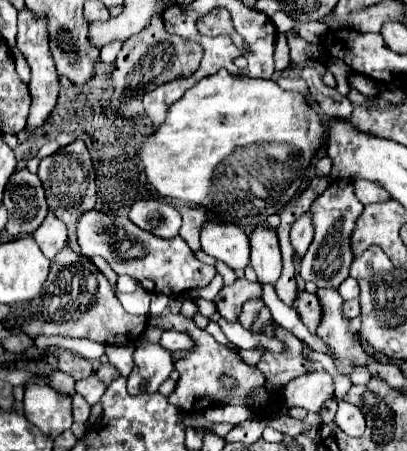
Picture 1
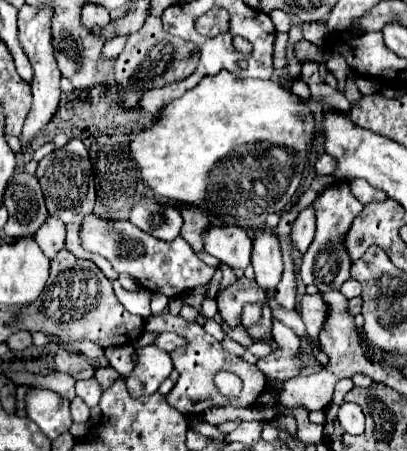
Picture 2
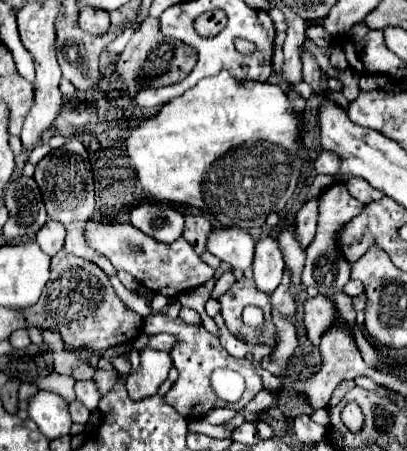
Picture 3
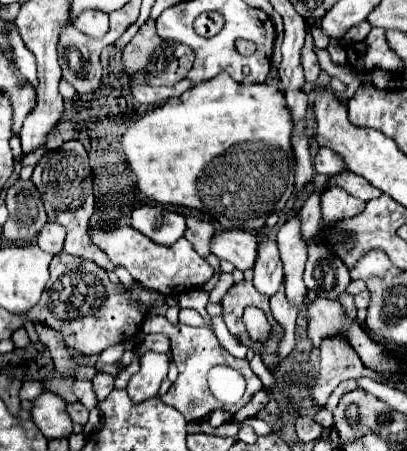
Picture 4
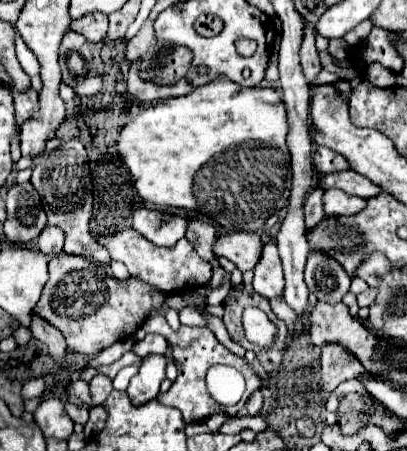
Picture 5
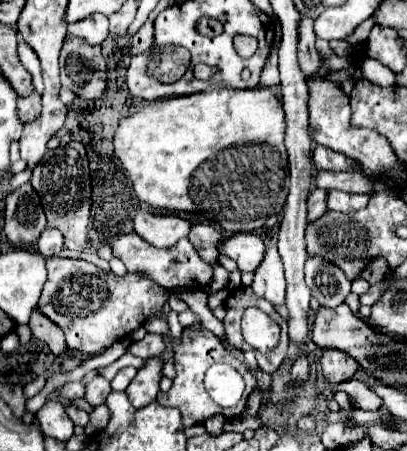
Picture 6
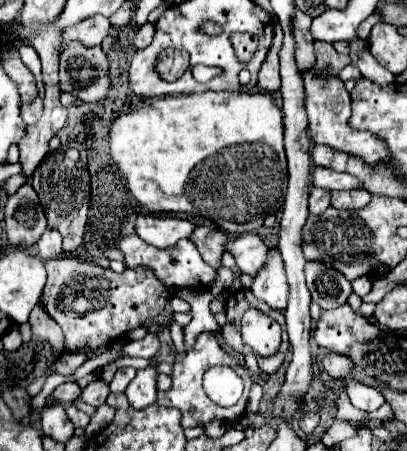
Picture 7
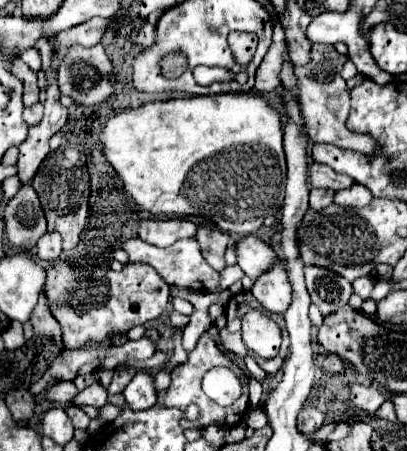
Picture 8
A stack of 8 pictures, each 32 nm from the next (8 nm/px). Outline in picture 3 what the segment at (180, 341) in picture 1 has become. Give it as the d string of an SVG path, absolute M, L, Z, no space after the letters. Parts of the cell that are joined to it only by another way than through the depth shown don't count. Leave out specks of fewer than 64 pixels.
M156 334L156 336L152 336L150 338L150 342L148 342L148 346L150 348L156 348L156 350L164 350L164 352L170 352L174 346L176 346L176 336L172 336L172 334Z

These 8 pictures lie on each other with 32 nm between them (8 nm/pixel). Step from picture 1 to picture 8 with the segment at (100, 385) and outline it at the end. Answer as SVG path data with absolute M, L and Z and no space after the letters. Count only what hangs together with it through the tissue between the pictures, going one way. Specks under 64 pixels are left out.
M60 382L60 384L56 384L54 388L50 388L48 390L48 394L46 394L46 400L50 400L50 402L56 402L56 404L70 404L72 400L74 400L74 396L78 394L78 390L76 390L76 386L74 386L74 382Z

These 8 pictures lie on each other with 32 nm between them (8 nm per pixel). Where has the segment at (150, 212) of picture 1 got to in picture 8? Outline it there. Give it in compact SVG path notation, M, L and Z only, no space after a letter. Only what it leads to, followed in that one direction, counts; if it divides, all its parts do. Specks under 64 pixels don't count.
M172 218L172 220L140 220L138 222L138 236L158 248L166 248L170 244L174 244L176 240L182 238L192 238L196 234L198 226L188 222L188 220L180 220L180 218Z

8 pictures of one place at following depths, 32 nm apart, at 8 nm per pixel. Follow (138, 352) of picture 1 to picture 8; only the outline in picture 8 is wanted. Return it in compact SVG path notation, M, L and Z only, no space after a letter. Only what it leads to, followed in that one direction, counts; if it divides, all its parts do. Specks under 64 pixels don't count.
M148 370L136 372L132 382L124 390L126 402L132 410L152 408L156 404L156 388L154 388L154 374Z

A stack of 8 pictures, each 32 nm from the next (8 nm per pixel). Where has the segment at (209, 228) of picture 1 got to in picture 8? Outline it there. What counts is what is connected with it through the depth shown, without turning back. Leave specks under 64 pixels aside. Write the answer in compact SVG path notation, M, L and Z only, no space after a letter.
M252 234L230 244L230 248L236 250L238 266L252 280L256 280L262 272L266 272L274 264L272 260L276 260L276 252L272 250L272 246L268 246L266 242L262 242L258 236Z

